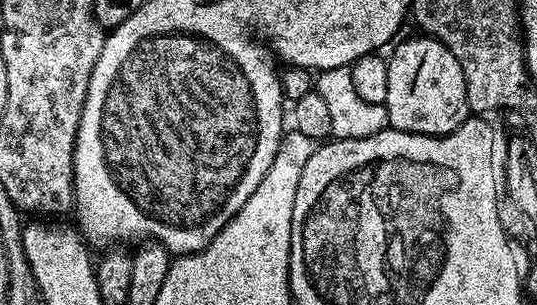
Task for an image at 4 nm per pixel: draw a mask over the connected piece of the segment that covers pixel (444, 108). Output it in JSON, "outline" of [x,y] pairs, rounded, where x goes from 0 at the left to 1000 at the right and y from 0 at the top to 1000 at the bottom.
{"outline":[[[760,121],[721,190],[726,246],[723,403],[728,420],[803,449],[829,449],[872,393],[868,259],[853,193],[812,121]]]}

